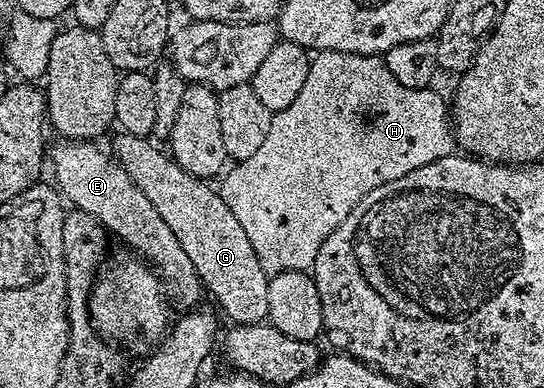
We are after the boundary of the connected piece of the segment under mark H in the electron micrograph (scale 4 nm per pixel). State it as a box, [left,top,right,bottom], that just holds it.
[221,52,456,277]

